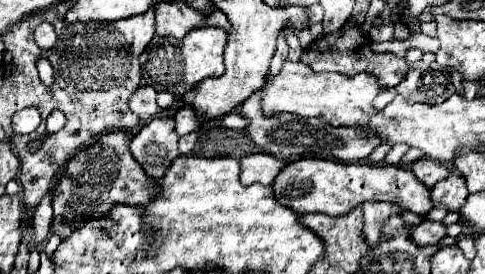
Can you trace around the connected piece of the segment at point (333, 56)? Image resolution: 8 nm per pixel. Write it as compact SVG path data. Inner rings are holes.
M352 20L350 24L346 24L340 32L330 34L330 36L322 36L318 40L314 40L308 50L302 54L302 60L306 64L310 64L310 68L314 68L316 72L342 72L348 76L354 76L358 72L366 72L378 78L380 84L384 86L398 86L404 78L404 74L408 72L408 62L404 58L398 58L394 54L374 54L368 46L370 39L362 37L360 32L356 32L352 28Z

